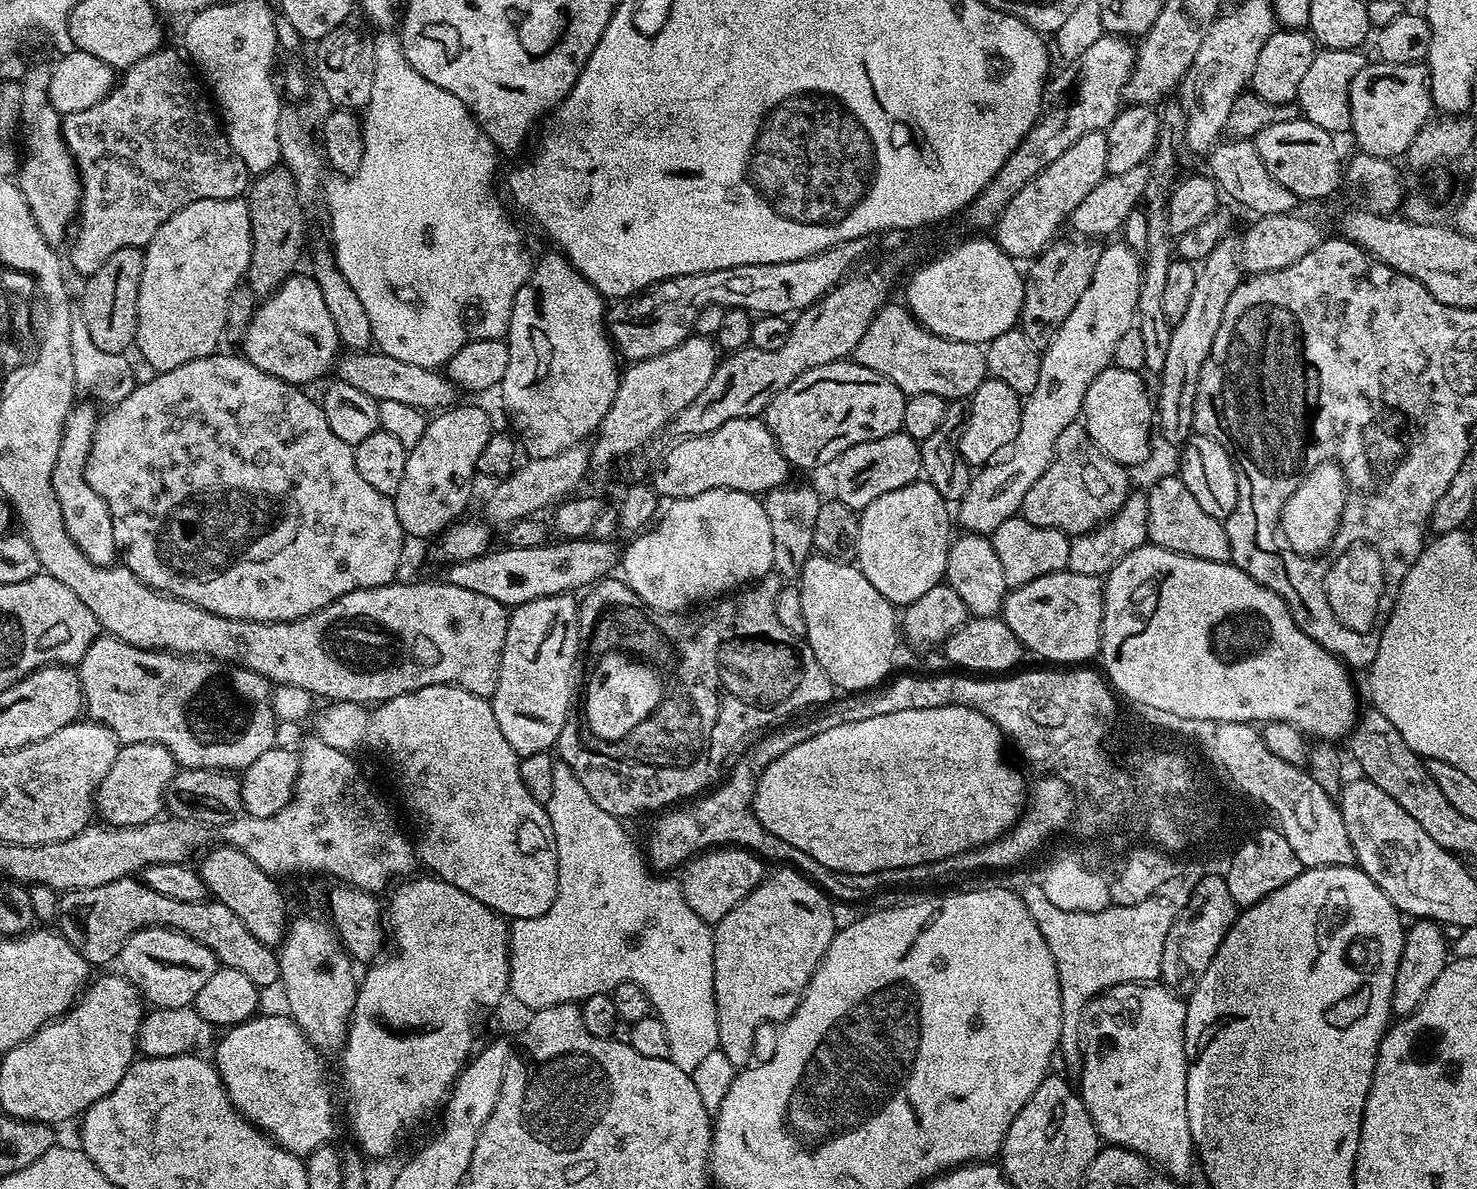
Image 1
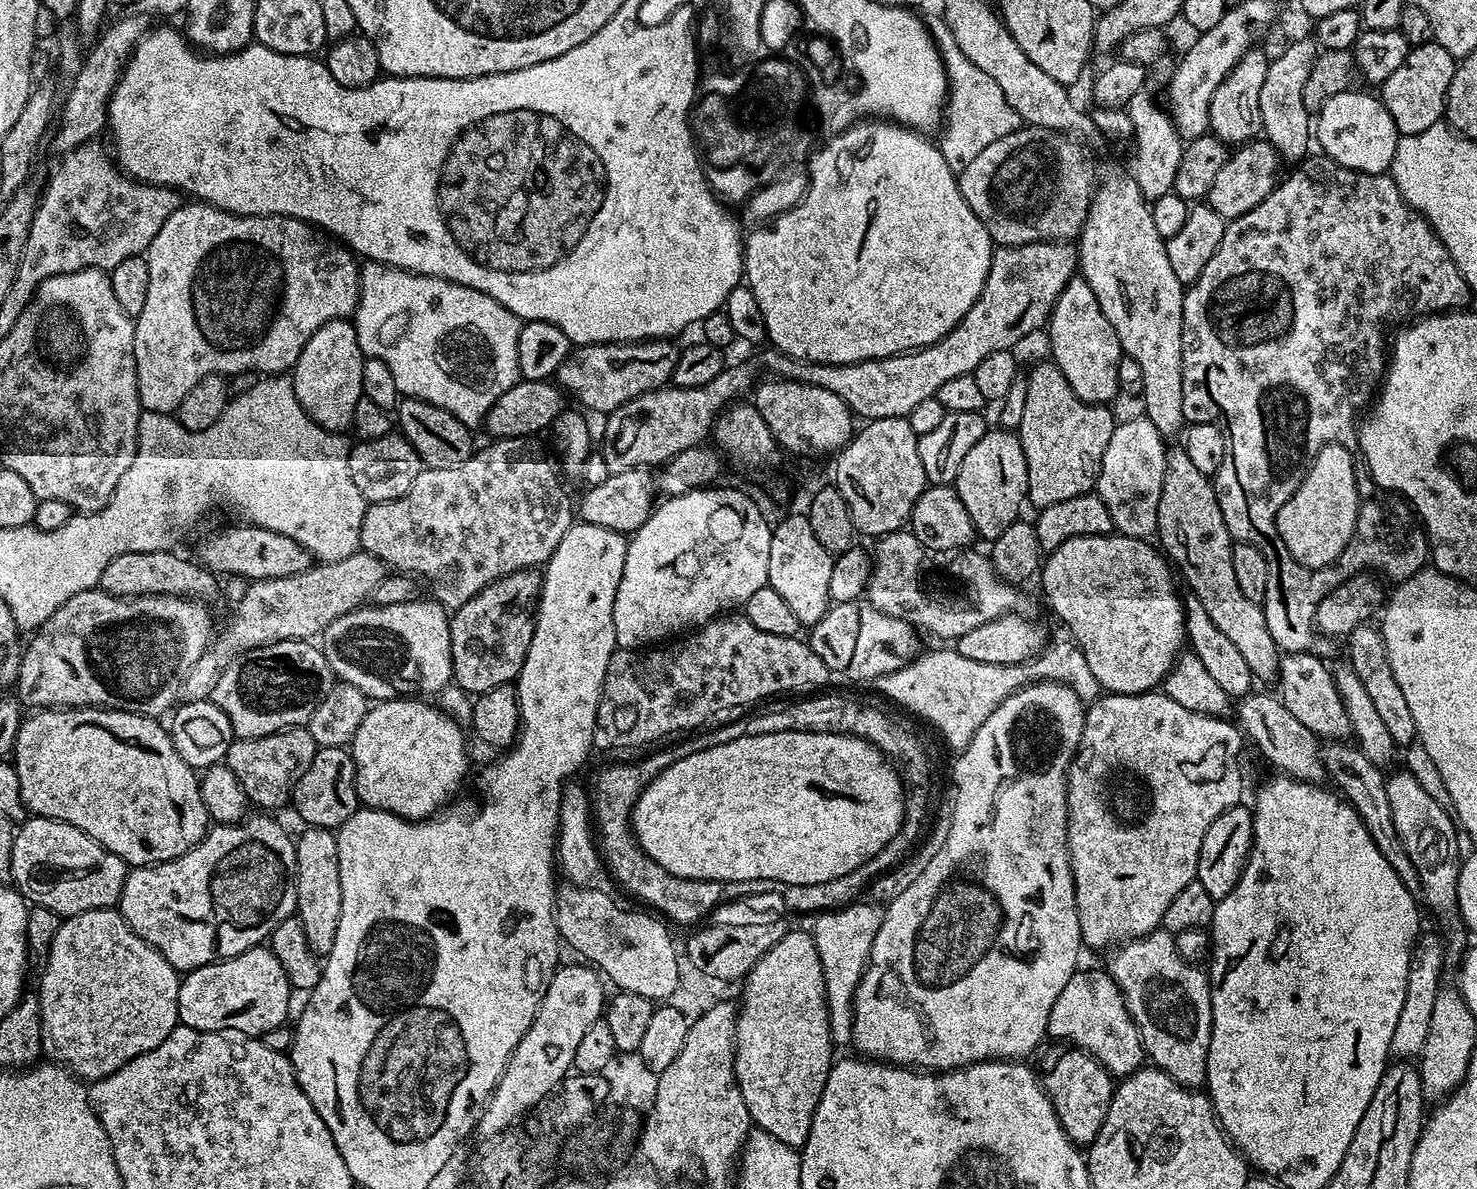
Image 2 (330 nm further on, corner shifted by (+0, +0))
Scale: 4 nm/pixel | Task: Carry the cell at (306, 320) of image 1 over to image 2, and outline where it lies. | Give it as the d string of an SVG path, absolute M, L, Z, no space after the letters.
M351 319L331 320L306 342L295 368L291 369L292 389L302 410L327 432L344 434L352 428L354 406L358 406L364 395L362 366L365 359L355 323Z

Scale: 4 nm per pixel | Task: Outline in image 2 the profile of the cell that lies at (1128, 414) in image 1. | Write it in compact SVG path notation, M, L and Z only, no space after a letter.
M1073 278L1062 290L1048 318L1047 332L1052 343L1051 359L1062 370L1066 382L1070 382L1070 390L1087 404L1111 405L1111 400L1120 392L1120 343L1114 326L1106 322L1106 314L1102 314L1102 306L1098 306L1098 298L1094 298L1094 290L1090 290L1083 278Z

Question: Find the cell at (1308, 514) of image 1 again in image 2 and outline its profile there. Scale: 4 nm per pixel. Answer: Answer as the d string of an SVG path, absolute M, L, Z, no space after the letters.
M1343 443L1323 444L1313 457L1295 494L1279 508L1276 529L1295 561L1310 570L1331 567L1340 559L1356 533L1361 513L1356 470L1351 452Z

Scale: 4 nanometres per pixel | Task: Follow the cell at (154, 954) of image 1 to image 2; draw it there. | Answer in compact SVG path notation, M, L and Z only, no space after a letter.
M272 814L249 815L239 824L213 827L186 854L161 864L132 868L124 879L118 911L152 948L157 948L176 971L187 974L217 960L263 945L274 926L296 910L296 842Z

